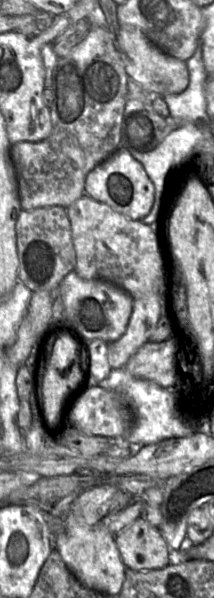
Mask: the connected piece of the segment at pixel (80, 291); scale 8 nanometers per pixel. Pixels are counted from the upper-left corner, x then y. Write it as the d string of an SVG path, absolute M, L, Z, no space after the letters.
M74 270L59 285L65 308L63 329L88 344L88 341L117 341L128 327L133 312L133 297L123 288L103 280L84 280Z

